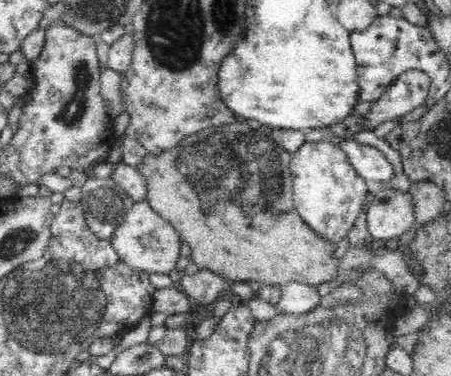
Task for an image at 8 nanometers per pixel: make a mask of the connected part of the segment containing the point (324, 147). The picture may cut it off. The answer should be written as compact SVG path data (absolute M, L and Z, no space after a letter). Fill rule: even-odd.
M321 140L306 141L290 160L293 201L298 214L316 229L322 237L334 243L341 242L349 234L357 216L362 212L368 194L366 181L358 176L349 163L347 154L339 145Z

